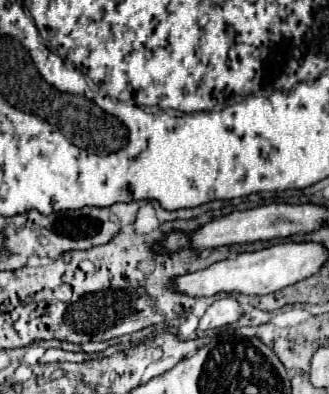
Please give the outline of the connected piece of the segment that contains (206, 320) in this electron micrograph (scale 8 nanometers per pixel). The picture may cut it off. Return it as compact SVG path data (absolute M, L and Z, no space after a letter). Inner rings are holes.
M221 298L213 302L207 312L199 320L199 330L211 330L221 328L237 322L241 318L241 308L235 298Z

